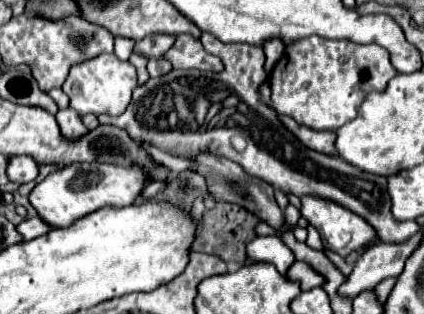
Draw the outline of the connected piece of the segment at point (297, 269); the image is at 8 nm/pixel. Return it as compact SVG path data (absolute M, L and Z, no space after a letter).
M295 261L295 263L291 265L291 269L287 271L287 277L293 279L293 281L299 281L303 291L309 291L309 289L313 289L313 287L321 287L321 285L325 283L325 277L323 277L319 271L315 271L315 269L313 269L309 263L305 263L305 261Z

